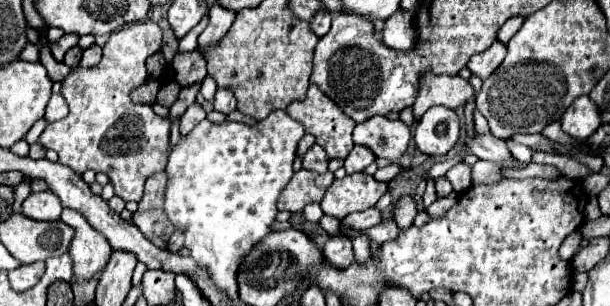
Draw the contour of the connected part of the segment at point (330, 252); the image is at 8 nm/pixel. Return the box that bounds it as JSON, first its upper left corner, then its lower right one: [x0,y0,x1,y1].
[324,237,354,269]

